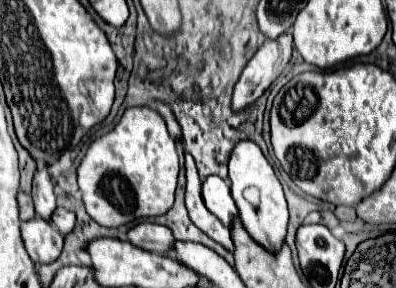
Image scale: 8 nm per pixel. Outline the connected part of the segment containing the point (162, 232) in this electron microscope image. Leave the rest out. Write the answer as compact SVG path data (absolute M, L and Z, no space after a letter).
M141 222L127 230L127 238L131 244L147 250L147 252L161 252L167 254L171 250L171 244L175 242L171 230L161 224Z

